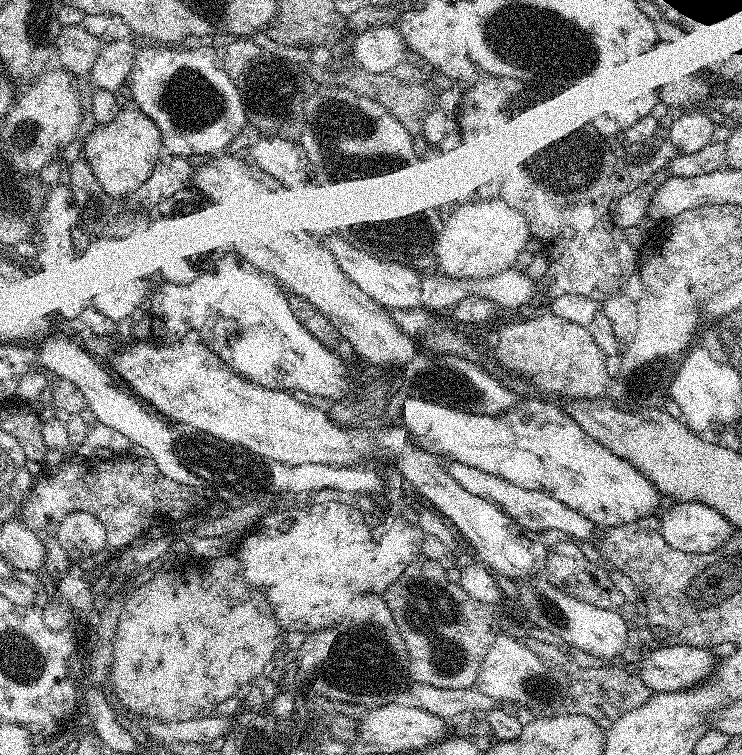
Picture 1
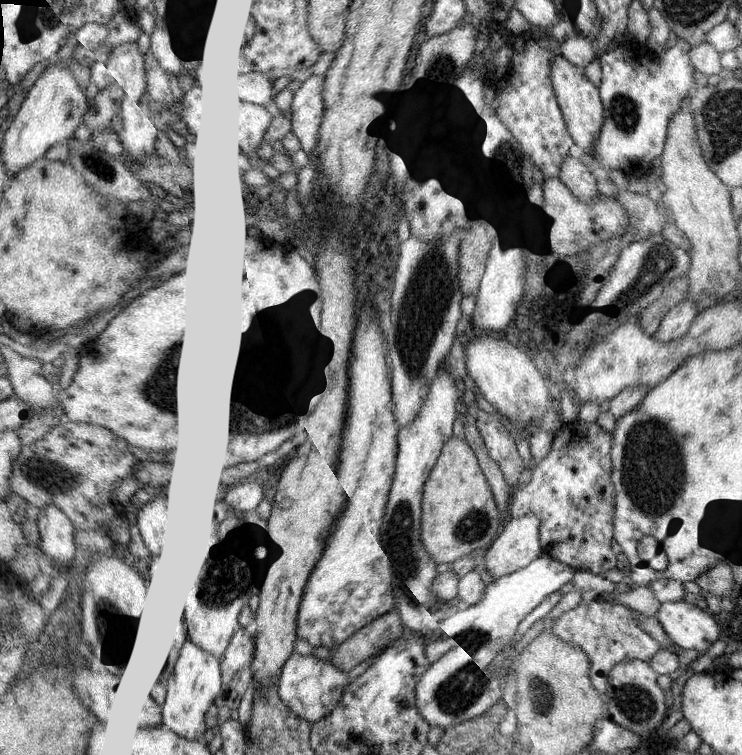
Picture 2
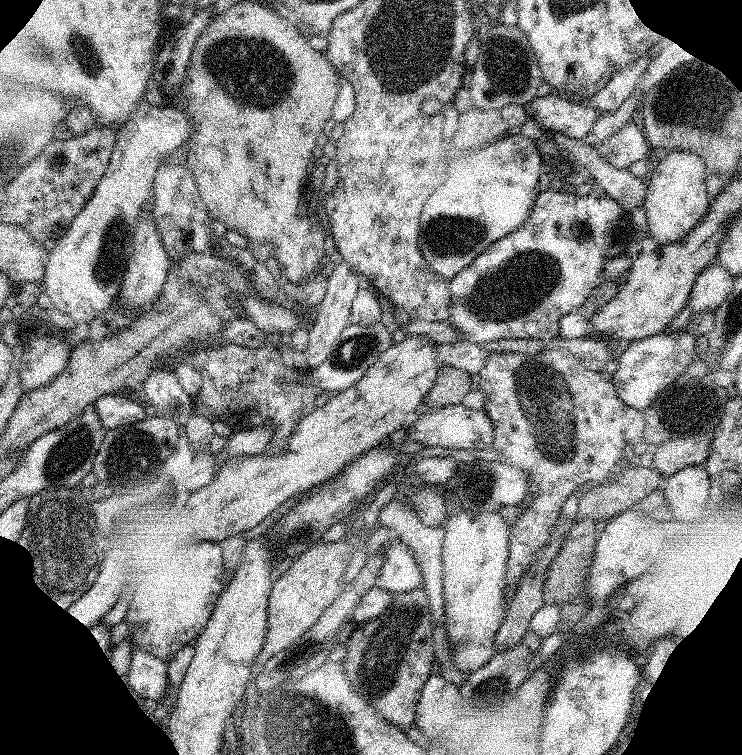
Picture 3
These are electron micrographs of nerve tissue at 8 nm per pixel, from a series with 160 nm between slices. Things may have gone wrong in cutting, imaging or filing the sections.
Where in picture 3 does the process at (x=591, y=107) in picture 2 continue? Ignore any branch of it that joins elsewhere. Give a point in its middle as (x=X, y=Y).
(x=679, y=197)

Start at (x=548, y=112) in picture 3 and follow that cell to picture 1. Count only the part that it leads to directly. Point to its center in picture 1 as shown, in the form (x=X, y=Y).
(x=57, y=255)

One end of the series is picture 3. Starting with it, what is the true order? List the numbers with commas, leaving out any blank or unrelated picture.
3, 1, 2

